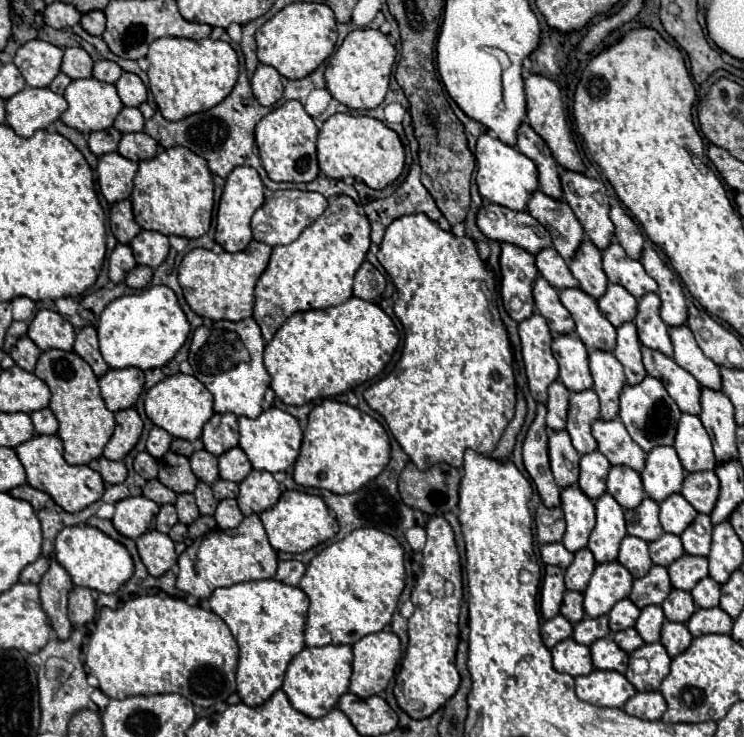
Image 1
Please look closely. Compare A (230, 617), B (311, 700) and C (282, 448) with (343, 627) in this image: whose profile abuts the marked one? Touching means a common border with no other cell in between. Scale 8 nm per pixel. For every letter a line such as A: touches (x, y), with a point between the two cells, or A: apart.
A: touches (306, 613)
B: touches (328, 644)
C: apart

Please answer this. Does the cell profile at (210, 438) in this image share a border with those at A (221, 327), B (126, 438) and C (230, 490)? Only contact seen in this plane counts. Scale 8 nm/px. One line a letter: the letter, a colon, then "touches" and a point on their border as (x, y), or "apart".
A: touches (228, 412)
B: apart
C: apart

